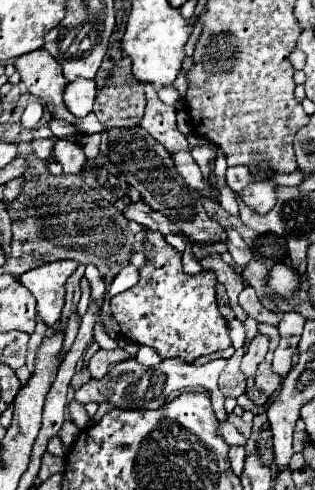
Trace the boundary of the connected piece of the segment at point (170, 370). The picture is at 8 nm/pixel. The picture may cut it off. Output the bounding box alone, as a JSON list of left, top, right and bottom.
[74,358,228,422]

